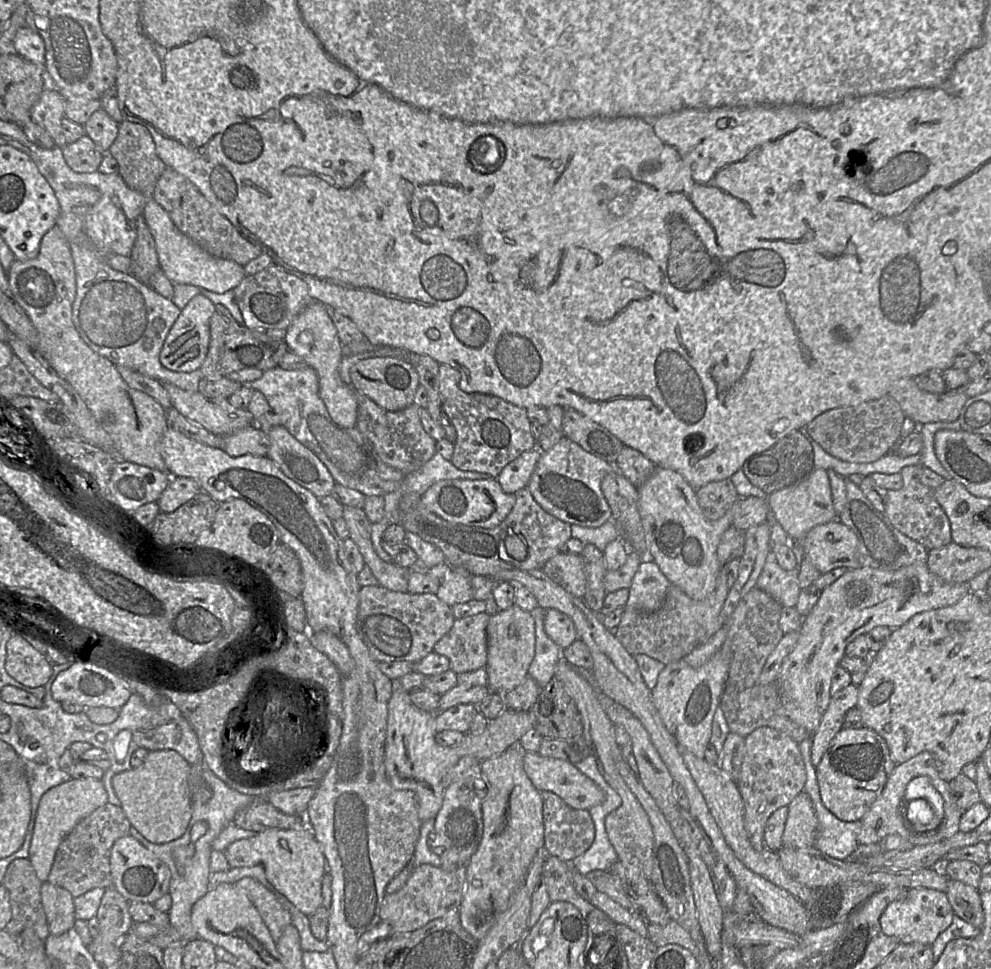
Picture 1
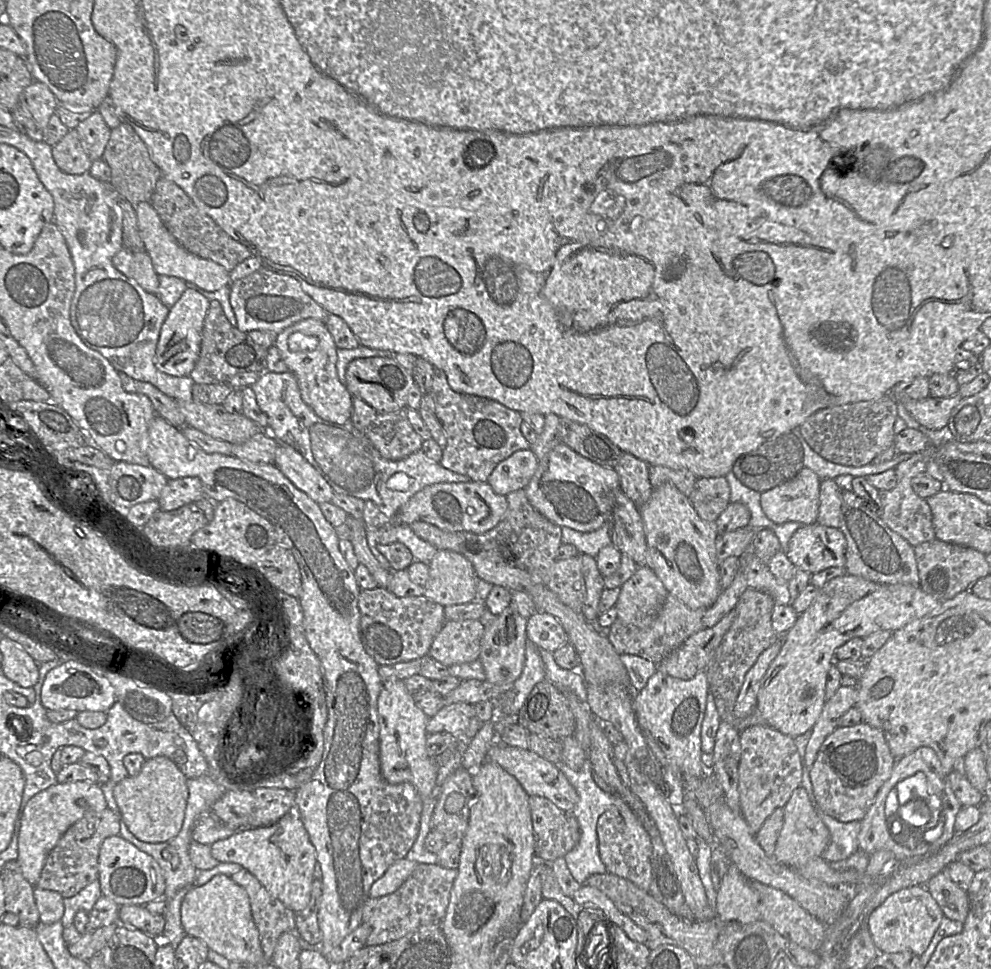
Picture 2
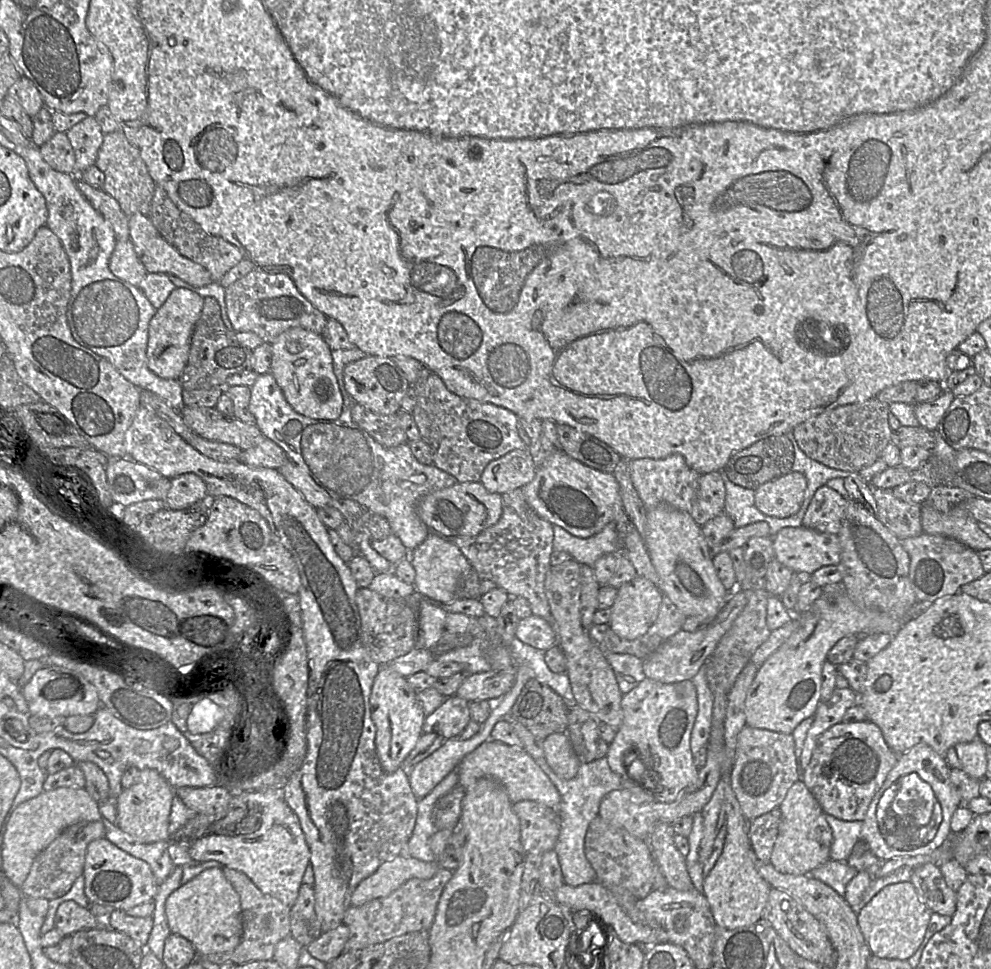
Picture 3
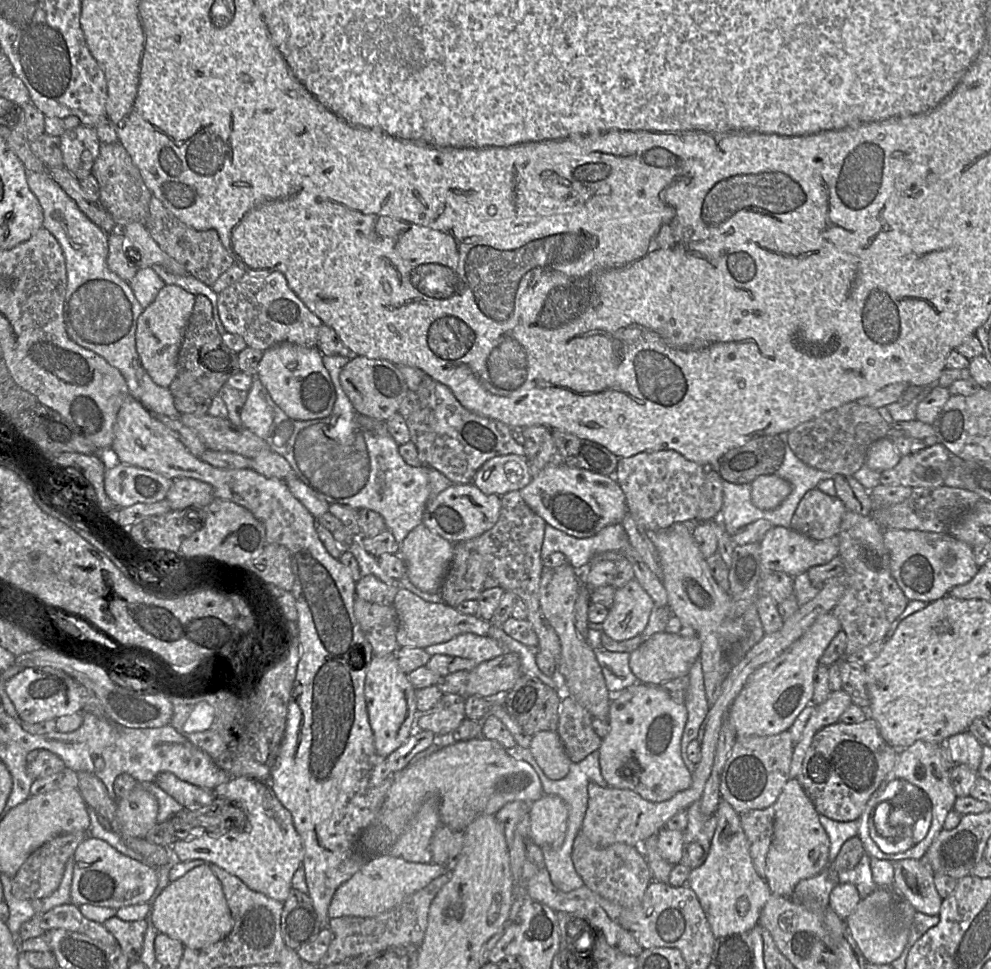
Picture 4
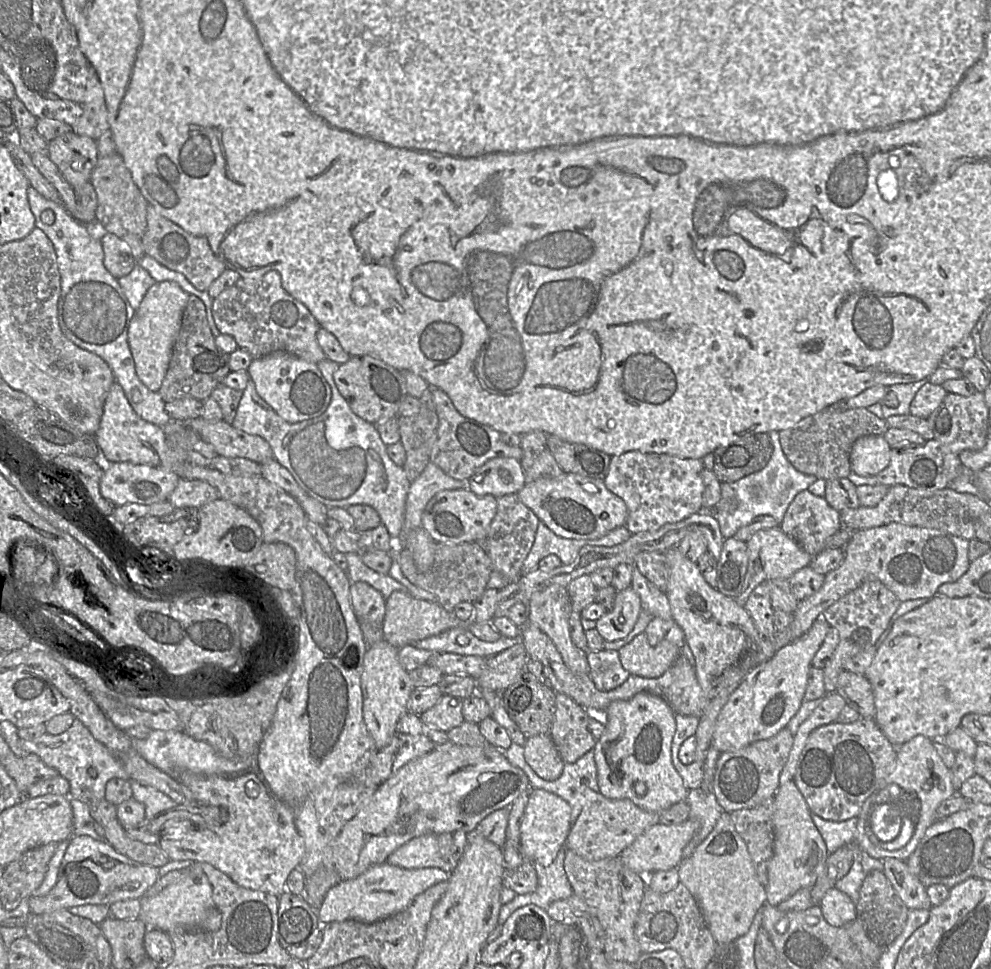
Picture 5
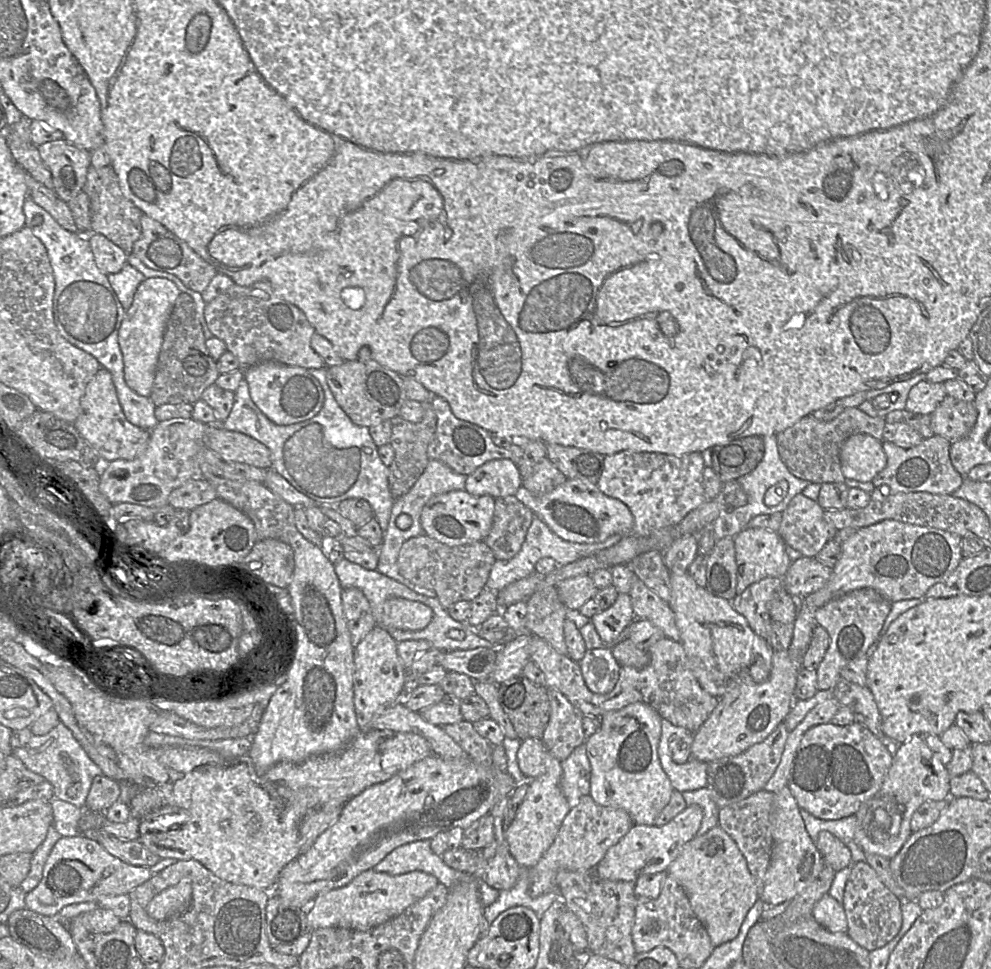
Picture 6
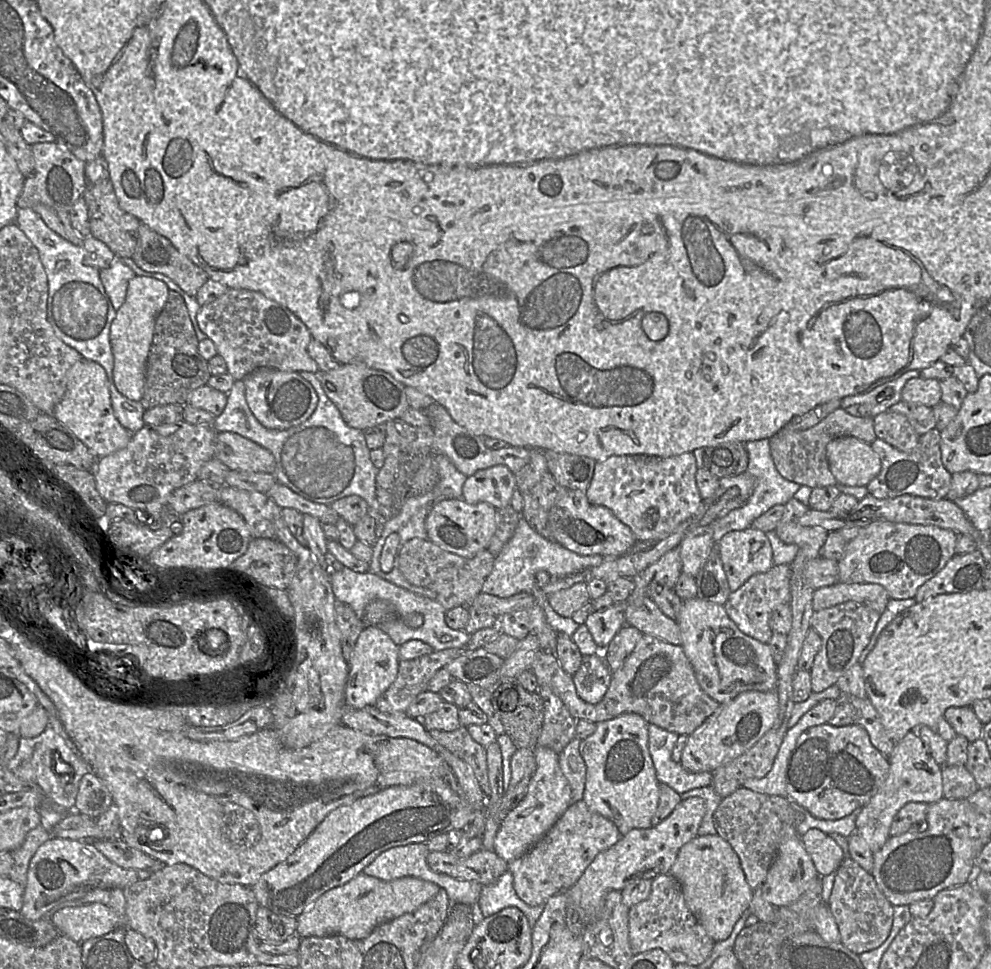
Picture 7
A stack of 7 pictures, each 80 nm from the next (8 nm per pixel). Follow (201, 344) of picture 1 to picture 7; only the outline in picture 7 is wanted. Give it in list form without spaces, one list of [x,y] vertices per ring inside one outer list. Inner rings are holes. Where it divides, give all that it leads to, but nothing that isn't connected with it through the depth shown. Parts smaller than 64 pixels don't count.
[[[136,275],[128,283],[124,303],[116,310],[109,336],[114,357],[113,379],[117,390],[129,400],[140,401],[143,397],[146,362],[155,322],[167,302],[169,292],[170,289],[164,282]]]

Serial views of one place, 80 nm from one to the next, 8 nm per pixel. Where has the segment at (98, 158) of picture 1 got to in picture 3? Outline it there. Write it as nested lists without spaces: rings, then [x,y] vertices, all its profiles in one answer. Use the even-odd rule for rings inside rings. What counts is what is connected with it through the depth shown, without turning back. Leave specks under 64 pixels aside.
[[[56,132],[46,143],[39,147],[43,159],[56,171],[72,174],[76,177],[78,173],[75,168],[75,154],[69,138],[65,132]]]

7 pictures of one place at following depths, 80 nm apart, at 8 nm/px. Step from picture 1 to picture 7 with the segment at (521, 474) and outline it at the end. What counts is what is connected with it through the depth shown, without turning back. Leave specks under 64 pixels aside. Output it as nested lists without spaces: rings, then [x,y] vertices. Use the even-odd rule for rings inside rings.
[[[495,465],[468,476],[461,498],[468,504],[487,502],[499,509],[510,504],[515,488],[515,474],[504,465]]]

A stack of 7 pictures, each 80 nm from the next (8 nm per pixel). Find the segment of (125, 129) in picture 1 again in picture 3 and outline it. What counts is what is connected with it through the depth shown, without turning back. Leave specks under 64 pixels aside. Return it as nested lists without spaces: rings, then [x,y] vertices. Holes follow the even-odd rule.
[[[122,131],[104,135],[95,165],[105,175],[102,189],[119,203],[128,217],[135,213],[149,216],[156,183],[150,176],[139,150],[128,141]]]

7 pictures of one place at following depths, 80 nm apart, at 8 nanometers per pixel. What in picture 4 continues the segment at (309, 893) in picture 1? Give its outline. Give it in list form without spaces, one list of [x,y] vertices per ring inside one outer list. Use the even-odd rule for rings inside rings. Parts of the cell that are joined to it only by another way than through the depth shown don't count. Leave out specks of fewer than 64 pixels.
[[[233,777],[218,785],[214,794],[217,798],[239,802],[247,816],[246,825],[222,835],[203,835],[163,847],[170,847],[173,859],[181,862],[200,859],[213,863],[240,878],[250,889],[284,903],[292,889],[293,875],[302,865],[305,854],[303,841],[295,829],[291,813],[277,799],[269,786],[269,780]]]

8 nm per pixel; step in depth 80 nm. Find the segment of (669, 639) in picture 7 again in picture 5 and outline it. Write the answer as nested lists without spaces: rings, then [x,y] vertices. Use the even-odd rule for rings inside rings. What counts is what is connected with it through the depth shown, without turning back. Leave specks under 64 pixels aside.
[[[635,562],[630,567],[632,573],[631,587],[640,597],[642,610],[654,618],[672,620],[673,616],[666,593],[644,577]]]

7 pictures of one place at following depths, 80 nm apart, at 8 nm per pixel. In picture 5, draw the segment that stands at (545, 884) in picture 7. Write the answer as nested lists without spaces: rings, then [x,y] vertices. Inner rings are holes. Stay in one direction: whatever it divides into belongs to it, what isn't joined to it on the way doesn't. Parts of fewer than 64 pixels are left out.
[[[587,788],[585,804],[571,824],[564,846],[590,861],[618,856],[645,830],[659,823],[659,816],[660,813],[645,811],[629,799],[609,799]]]

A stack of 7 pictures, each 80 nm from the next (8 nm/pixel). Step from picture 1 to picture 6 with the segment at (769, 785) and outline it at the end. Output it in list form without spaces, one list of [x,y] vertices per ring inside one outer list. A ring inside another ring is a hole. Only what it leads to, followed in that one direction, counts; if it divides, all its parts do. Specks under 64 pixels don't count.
[[[786,721],[781,722],[762,742],[756,743],[736,756],[725,757],[708,765],[708,785],[719,808],[741,801],[764,790],[764,786],[780,763],[789,731]]]

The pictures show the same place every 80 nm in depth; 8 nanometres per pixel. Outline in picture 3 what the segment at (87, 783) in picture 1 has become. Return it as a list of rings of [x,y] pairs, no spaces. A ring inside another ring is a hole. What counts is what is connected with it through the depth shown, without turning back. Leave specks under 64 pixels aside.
[[[60,787],[24,801],[10,813],[4,827],[1,849],[3,874],[21,887],[35,858],[66,828],[80,822],[99,820],[102,820],[99,804],[85,788]]]

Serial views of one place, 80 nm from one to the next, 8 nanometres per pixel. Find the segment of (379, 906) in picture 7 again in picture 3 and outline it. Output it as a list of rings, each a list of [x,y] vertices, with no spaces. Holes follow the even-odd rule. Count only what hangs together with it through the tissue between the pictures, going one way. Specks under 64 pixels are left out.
[[[396,856],[382,863],[378,869],[362,880],[353,891],[350,906],[359,907],[387,897],[412,878],[430,879],[440,869],[438,862],[425,862],[411,857]]]

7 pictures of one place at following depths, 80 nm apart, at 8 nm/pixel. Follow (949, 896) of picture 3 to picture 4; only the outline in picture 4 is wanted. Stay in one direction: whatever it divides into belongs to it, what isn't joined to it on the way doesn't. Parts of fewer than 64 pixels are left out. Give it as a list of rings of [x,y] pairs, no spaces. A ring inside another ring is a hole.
[[[924,859],[893,862],[893,893],[907,900],[917,912],[938,915],[943,899],[934,884],[934,873]]]

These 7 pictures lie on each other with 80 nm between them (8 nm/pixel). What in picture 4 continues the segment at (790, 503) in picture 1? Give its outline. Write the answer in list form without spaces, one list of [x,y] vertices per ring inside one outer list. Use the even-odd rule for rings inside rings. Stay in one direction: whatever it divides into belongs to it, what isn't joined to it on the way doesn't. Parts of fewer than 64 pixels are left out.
[[[765,475],[752,482],[751,500],[760,510],[777,508],[791,493],[789,481],[776,475]]]

